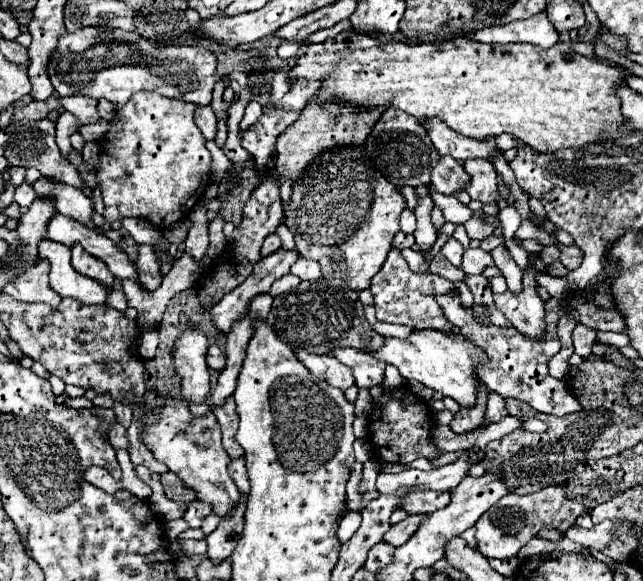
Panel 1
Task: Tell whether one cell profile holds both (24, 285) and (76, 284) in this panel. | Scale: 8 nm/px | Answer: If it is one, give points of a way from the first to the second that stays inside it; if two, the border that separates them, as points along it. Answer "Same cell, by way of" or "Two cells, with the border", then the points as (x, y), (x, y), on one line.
Two cells, with the border (37, 262), (43, 260), (48, 260), (50, 262), (50, 287), (58, 295), (60, 295), (60, 297), (63, 298)

